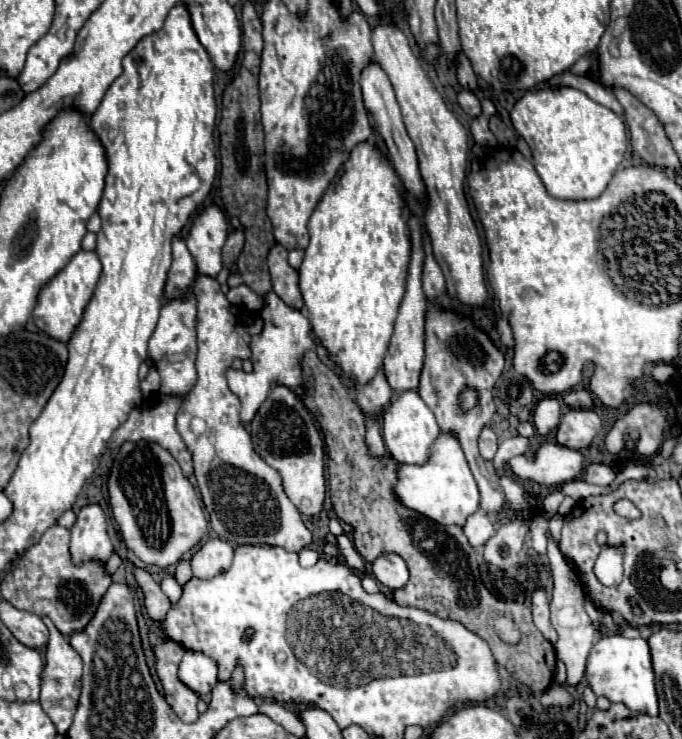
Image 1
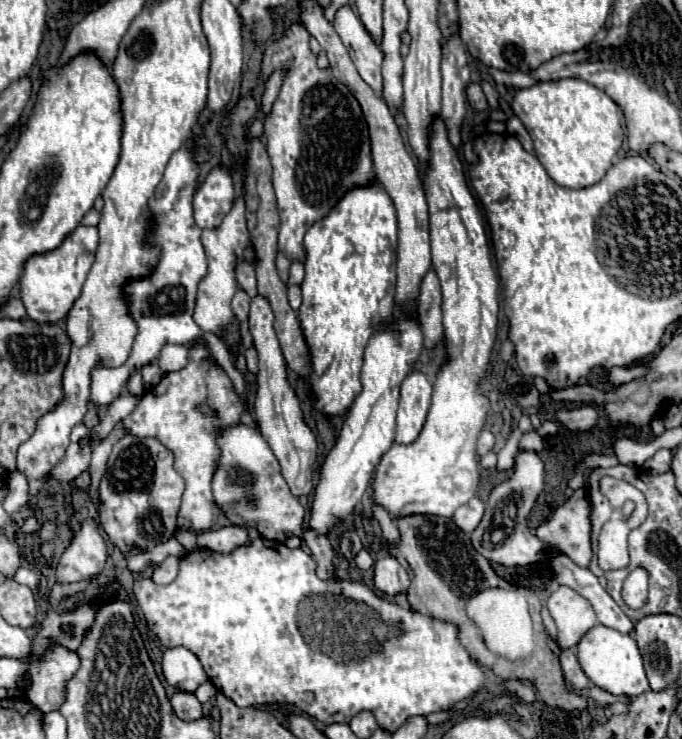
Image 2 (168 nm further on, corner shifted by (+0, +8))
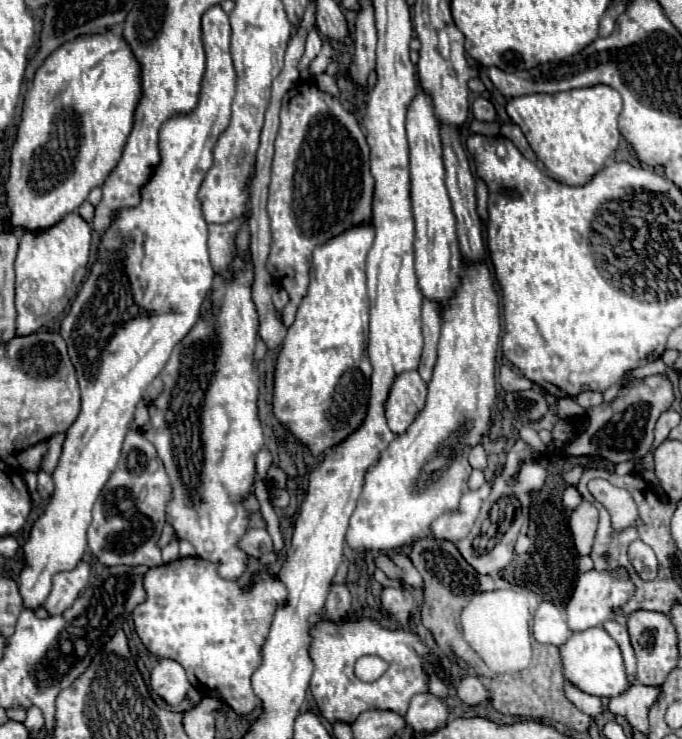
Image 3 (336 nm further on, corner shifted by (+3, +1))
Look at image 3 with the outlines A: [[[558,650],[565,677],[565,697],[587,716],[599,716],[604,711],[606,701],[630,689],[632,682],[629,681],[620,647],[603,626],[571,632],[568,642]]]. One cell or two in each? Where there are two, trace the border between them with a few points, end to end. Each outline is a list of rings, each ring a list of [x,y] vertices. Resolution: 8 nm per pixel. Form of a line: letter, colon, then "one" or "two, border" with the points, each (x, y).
A: two, border (565, 679), (567, 678), (589, 694), (600, 696), (605, 701)

